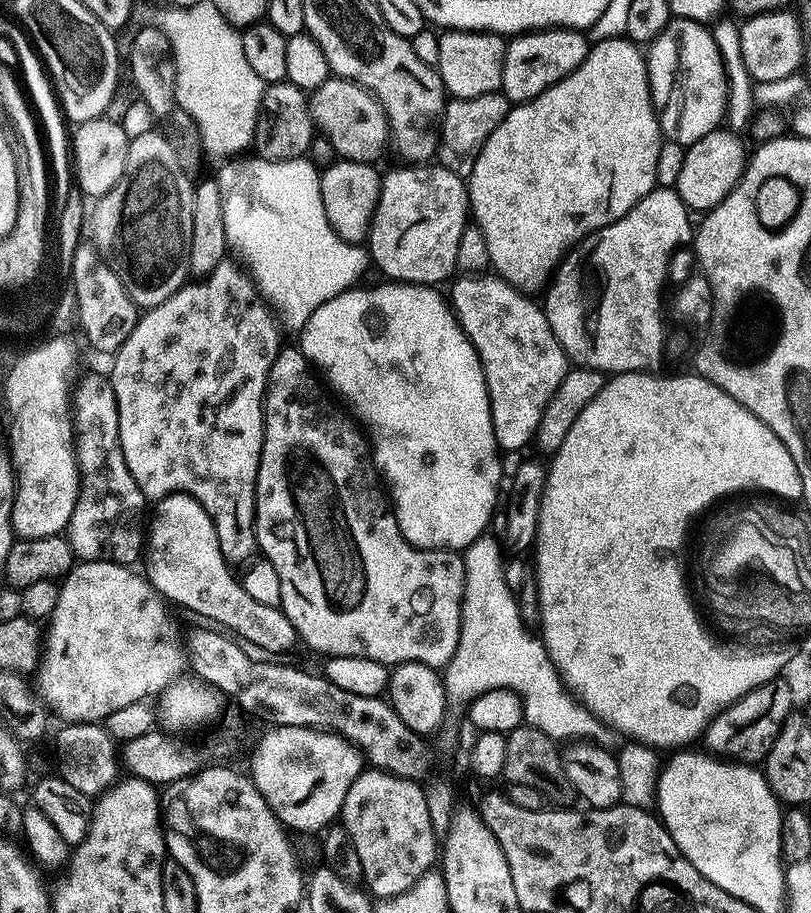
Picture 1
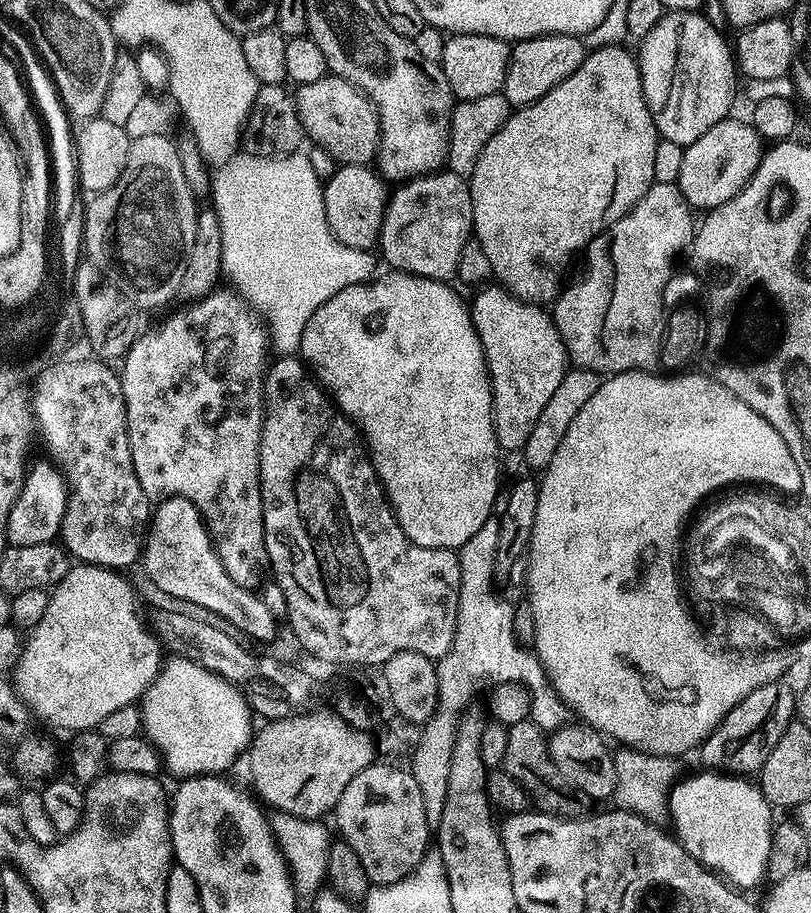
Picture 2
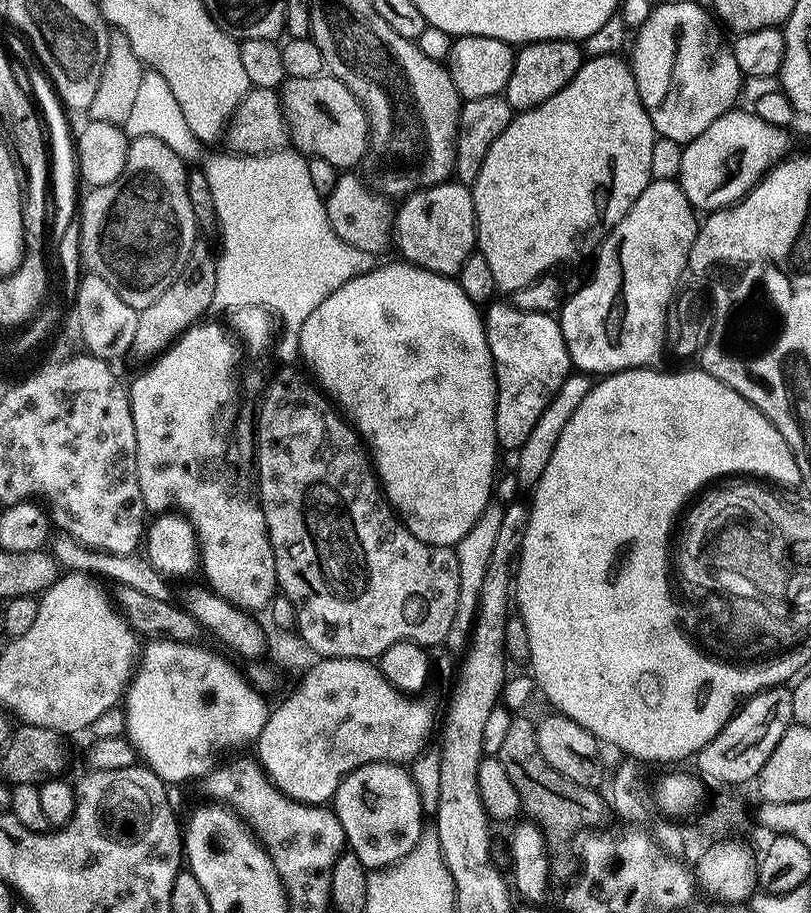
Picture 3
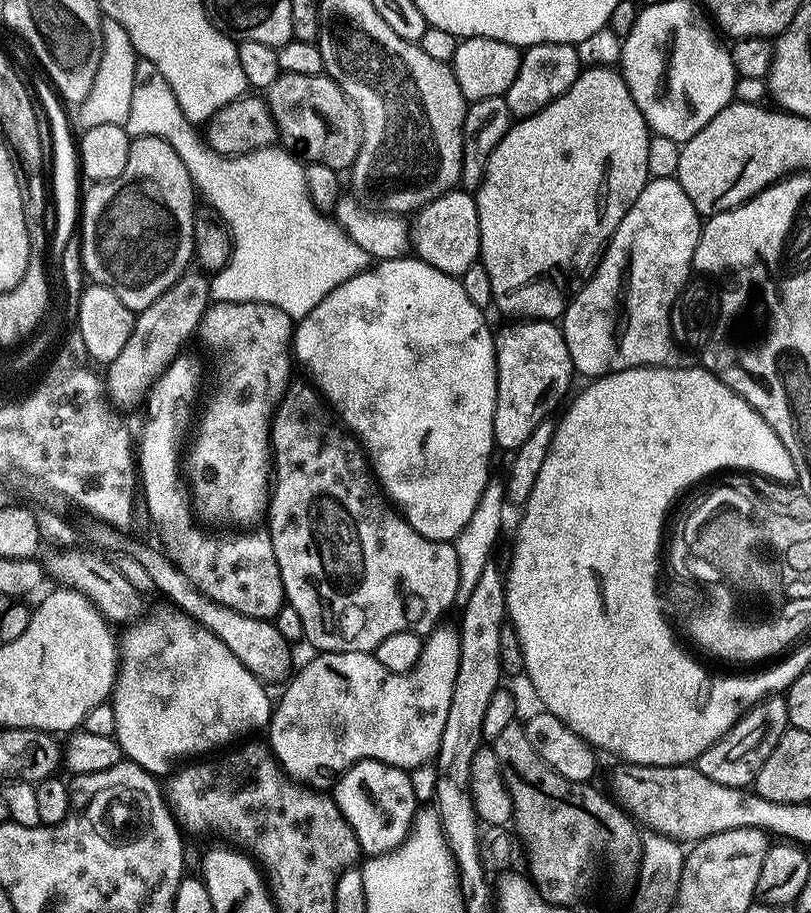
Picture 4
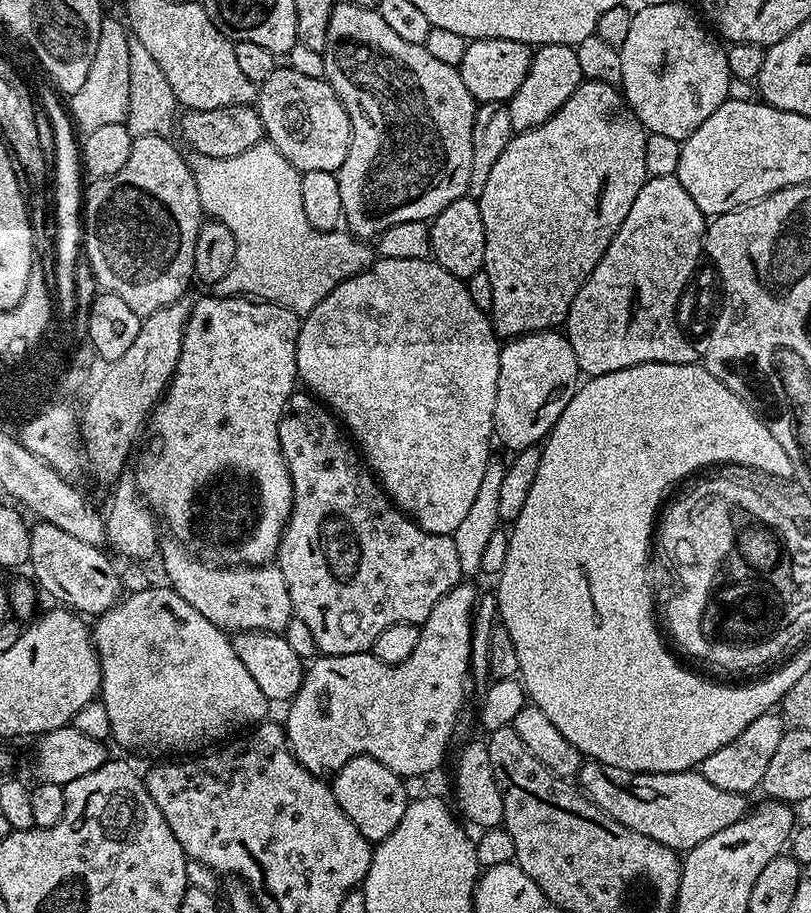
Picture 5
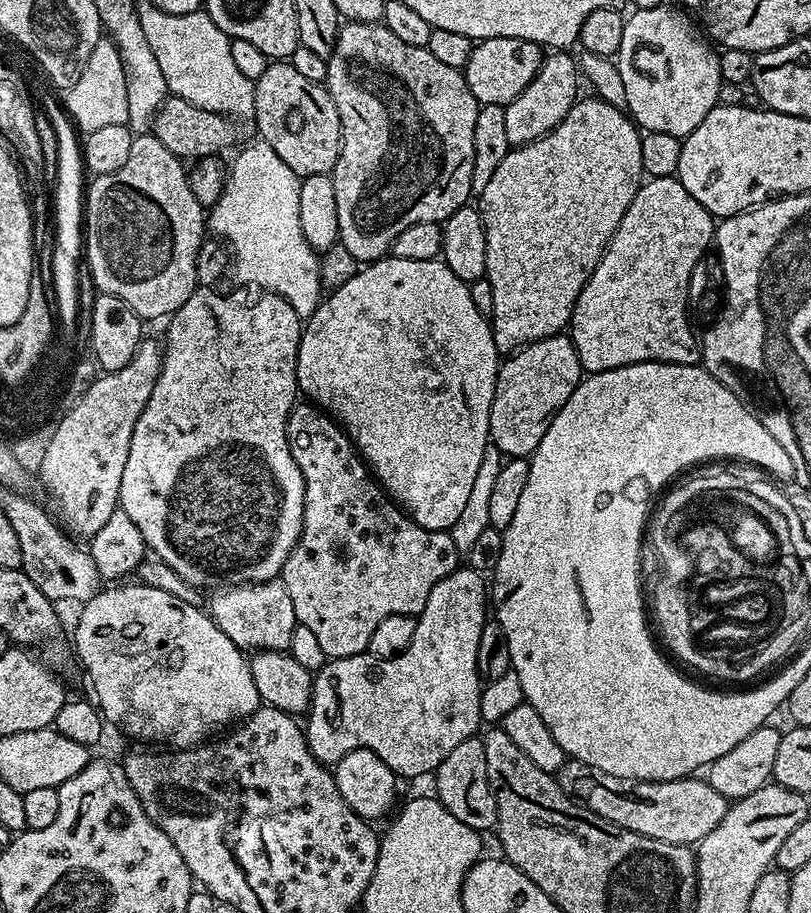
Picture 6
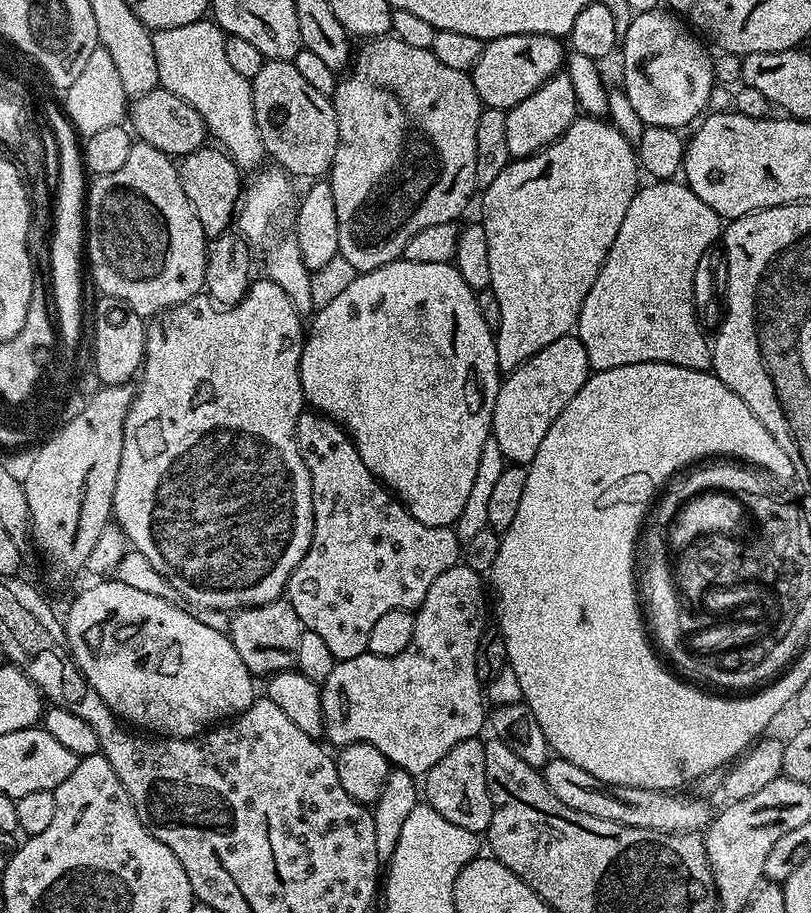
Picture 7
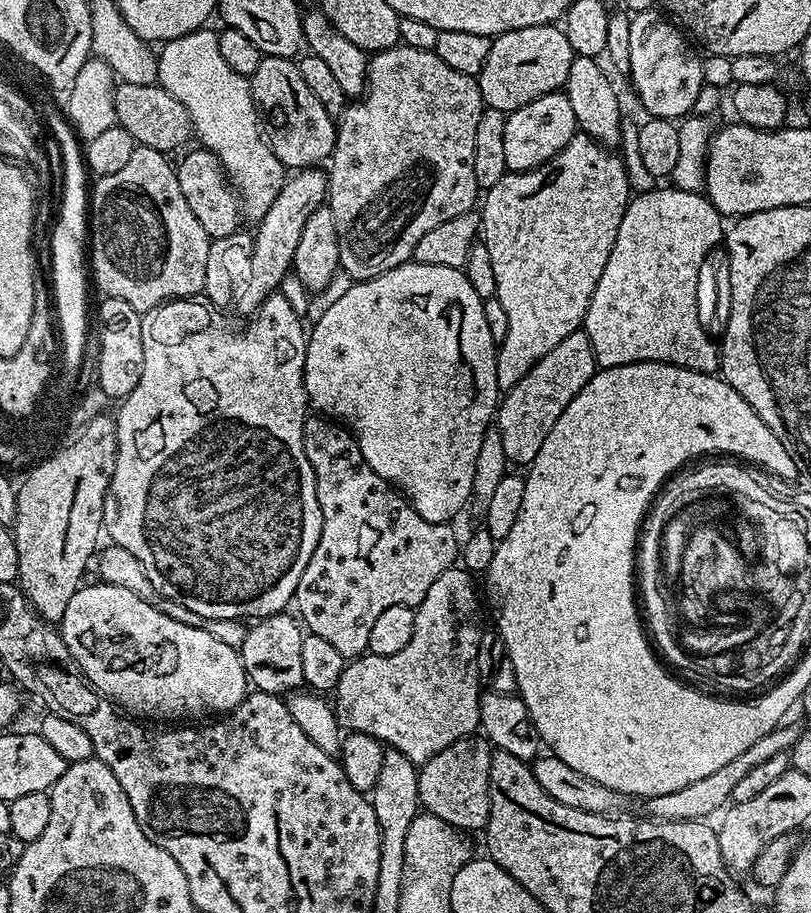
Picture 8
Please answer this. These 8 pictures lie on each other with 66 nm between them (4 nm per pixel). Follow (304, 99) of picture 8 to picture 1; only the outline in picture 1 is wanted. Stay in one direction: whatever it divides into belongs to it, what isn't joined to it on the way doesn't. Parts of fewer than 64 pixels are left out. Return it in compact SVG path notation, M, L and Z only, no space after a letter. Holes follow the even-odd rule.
M330 78L322 82L322 86L311 89L307 99L315 131L328 140L330 146L334 146L339 159L375 165L384 147L389 147L390 133L384 108L361 84L353 80Z

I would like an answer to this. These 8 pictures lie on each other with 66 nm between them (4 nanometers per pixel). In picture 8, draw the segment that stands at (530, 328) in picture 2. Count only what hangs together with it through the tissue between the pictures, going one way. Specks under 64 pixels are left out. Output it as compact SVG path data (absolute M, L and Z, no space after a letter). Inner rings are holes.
M581 330L570 334L570 338L562 338L562 342L558 342L558 346L554 346L550 354L546 354L546 358L542 358L530 369L526 378L522 378L513 388L503 393L494 417L494 426L498 434L502 434L502 450L506 450L506 458L513 465L527 466L532 463L538 450L542 450L542 442L546 442L546 434L550 434L554 422L558 422L558 414L562 414L562 410L570 406L582 386L586 386L586 382L590 382L590 378L596 375L597 371L594 346L590 346L590 338Z

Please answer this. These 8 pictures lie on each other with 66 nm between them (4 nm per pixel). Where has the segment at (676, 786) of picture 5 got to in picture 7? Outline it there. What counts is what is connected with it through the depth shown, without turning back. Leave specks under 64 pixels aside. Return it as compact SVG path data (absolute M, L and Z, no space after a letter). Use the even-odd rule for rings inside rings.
M553 755L543 766L546 786L570 810L578 810L582 814L590 814L594 818L606 818L606 822L618 822L635 828L649 828L659 832L700 832L712 823L714 808L698 797L680 796L679 791L655 792L642 790L638 786L618 786L607 784L582 770L582 766L574 766L574 762Z

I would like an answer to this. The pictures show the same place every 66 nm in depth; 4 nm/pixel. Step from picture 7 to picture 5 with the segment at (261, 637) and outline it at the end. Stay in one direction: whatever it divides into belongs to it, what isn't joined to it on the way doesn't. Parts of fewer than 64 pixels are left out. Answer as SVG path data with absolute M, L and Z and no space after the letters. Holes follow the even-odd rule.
M168 538L159 545L158 560L164 563L167 583L202 618L206 618L216 628L236 632L278 632L293 620L292 603L279 563L253 564L251 566L217 566L203 564L199 555L193 554L179 539Z

